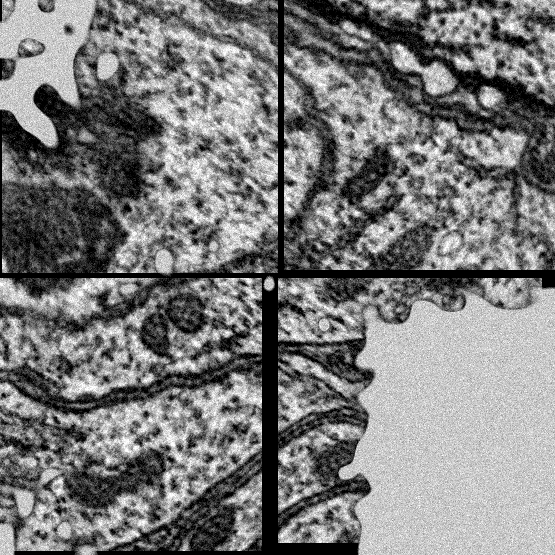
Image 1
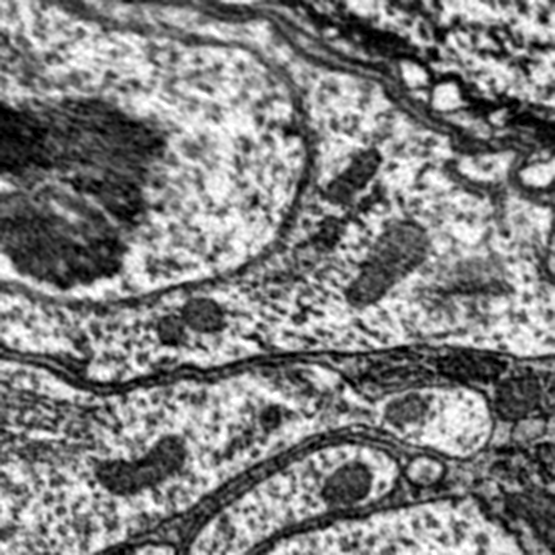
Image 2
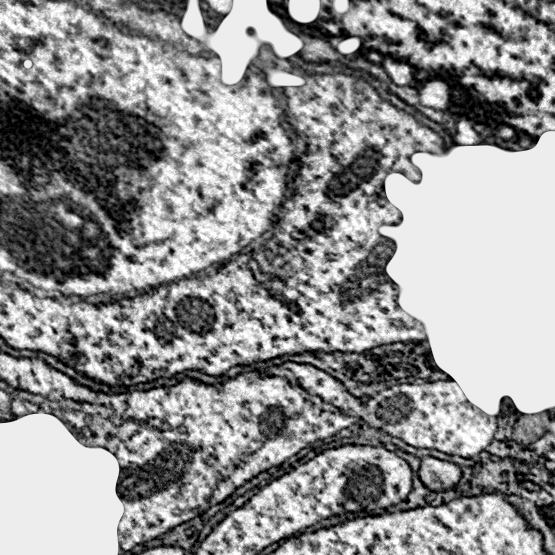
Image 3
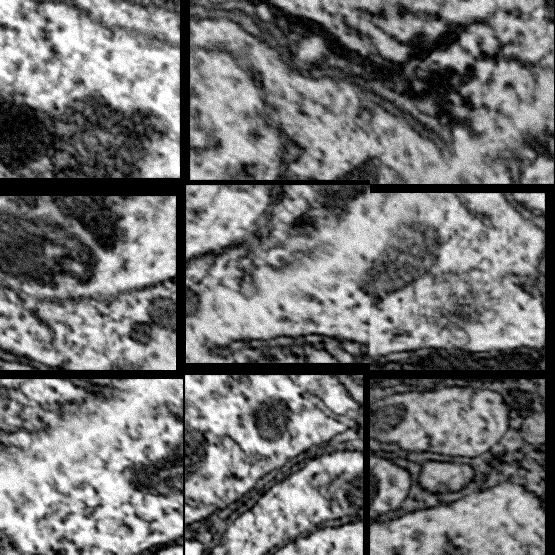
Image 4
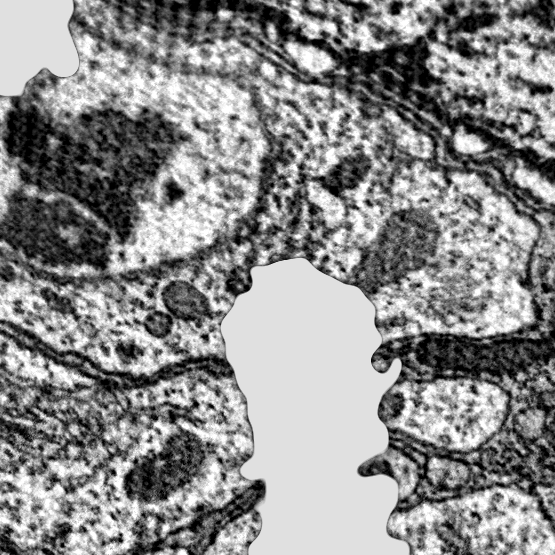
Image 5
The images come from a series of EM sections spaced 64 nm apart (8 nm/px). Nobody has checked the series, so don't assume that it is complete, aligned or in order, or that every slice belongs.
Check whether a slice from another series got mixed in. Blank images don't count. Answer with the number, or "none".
none

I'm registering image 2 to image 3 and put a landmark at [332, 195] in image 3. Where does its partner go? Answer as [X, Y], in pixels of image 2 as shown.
[326, 202]

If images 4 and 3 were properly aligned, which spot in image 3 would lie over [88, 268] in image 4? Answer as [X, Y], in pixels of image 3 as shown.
[104, 254]

